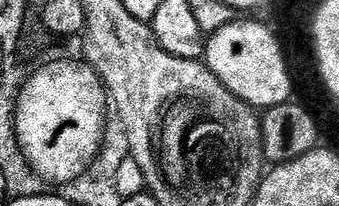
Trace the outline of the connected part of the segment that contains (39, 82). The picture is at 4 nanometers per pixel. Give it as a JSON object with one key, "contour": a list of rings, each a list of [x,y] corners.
{"contour":[[[57,61],[34,72],[17,102],[17,139],[27,163],[45,184],[63,185],[83,176],[105,146],[104,129],[110,115],[108,89],[87,61]]]}

